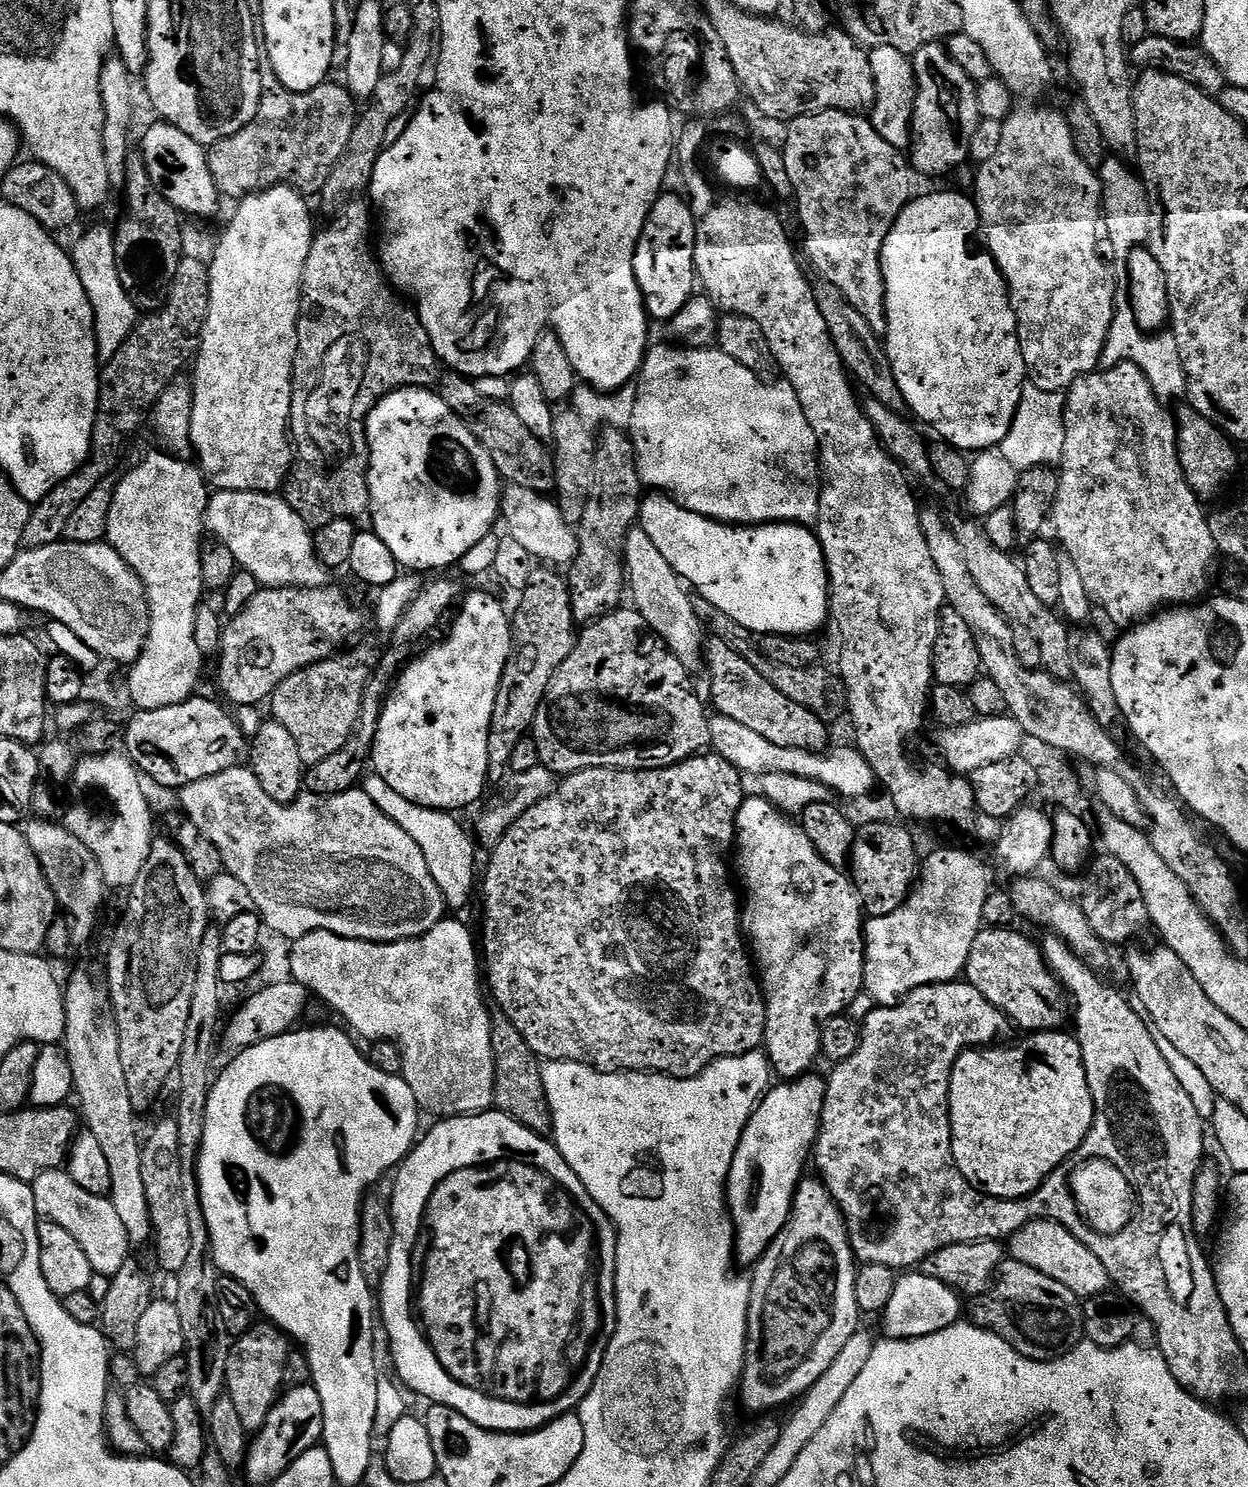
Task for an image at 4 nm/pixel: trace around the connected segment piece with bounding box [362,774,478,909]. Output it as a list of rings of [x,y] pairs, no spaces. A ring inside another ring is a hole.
[[[375,774],[365,775],[362,787],[370,798],[370,802],[374,802],[374,806],[378,806],[378,810],[382,810],[382,814],[386,814],[386,818],[398,822],[398,826],[402,826],[402,830],[406,830],[406,834],[410,834],[410,838],[414,838],[414,842],[418,842],[418,846],[426,858],[426,866],[430,866],[430,874],[434,878],[434,882],[438,882],[438,890],[442,894],[445,905],[449,909],[462,907],[471,898],[472,883],[475,880],[477,883],[478,876],[477,873],[476,876],[472,873],[476,868],[476,852],[472,849],[472,842],[468,838],[467,832],[455,820],[457,817],[447,811],[436,811],[423,808],[422,805],[412,804]]]

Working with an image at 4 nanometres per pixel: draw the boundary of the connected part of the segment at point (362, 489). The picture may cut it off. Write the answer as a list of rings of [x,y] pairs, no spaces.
[[[360,418],[352,420],[352,445],[346,452],[338,452],[334,462],[328,462],[324,452],[308,437],[301,437],[300,446],[296,448],[293,472],[282,488],[282,495],[290,507],[304,519],[309,526],[319,526],[335,520],[357,518],[369,511],[368,478],[370,472],[370,451],[368,436],[364,433],[365,421]]]

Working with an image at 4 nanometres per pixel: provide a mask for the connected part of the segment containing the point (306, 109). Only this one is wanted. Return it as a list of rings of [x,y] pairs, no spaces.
[[[266,70],[261,73],[260,82],[262,84],[262,96],[260,98],[260,108],[256,113],[256,117],[254,117],[245,128],[238,130],[238,134],[234,134],[225,140],[220,140],[217,144],[211,145],[211,147],[207,149],[208,166],[210,168],[210,174],[216,183],[216,189],[220,191],[221,197],[224,198],[228,198],[228,196],[240,198],[245,194],[263,192],[265,188],[272,188],[275,184],[290,184],[293,188],[304,194],[309,194],[308,192],[312,191],[312,193],[315,193],[317,189],[326,182],[327,176],[331,172],[331,168],[338,162],[339,156],[344,152],[347,146],[347,140],[353,133],[353,128],[356,123],[356,110],[354,112],[352,106],[352,104],[354,104],[354,98],[345,85],[342,85],[341,83],[334,84],[334,81],[332,80],[324,81],[324,83],[315,87],[314,90],[306,92],[289,92],[287,88],[282,86],[280,80],[277,79],[270,70]]]

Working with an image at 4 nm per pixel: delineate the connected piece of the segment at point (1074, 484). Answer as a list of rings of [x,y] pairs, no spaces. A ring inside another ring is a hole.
[[[1121,360],[1119,364],[1101,367],[1095,372],[1087,372],[1079,376],[1067,389],[1064,402],[1065,444],[1058,461],[1060,485],[1056,491],[1056,501],[1050,509],[1050,524],[1056,527],[1056,536],[1060,539],[1063,551],[1078,566],[1078,575],[1082,578],[1082,586],[1086,586],[1086,594],[1097,609],[1100,608],[1116,624],[1132,626],[1143,622],[1157,610],[1165,606],[1192,606],[1205,595],[1208,588],[1208,575],[1212,572],[1212,559],[1217,559],[1217,533],[1208,525],[1206,508],[1203,508],[1201,497],[1193,492],[1186,482],[1184,471],[1176,449],[1176,418],[1171,411],[1163,408],[1161,397],[1153,392],[1148,379],[1138,366],[1129,360]]]

